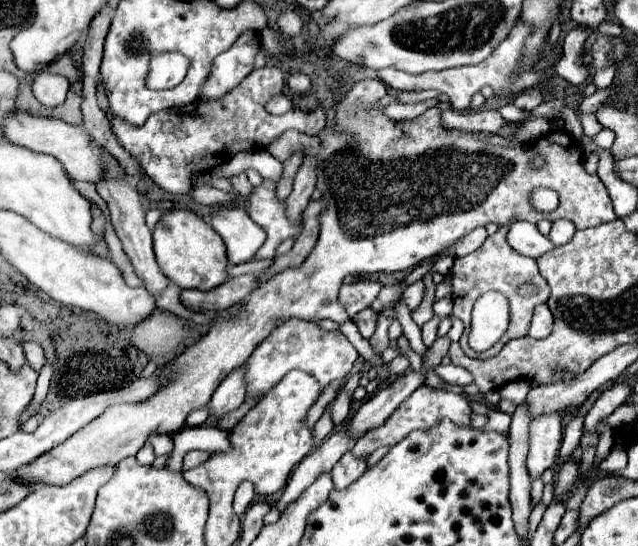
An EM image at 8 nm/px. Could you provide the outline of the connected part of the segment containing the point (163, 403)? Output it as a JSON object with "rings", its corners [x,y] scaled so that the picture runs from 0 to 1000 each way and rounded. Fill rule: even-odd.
{"rings":[[[564,148],[552,159],[552,167],[527,192],[527,233],[505,236],[502,247],[483,251],[470,240],[445,240],[436,255],[429,255],[417,277],[429,284],[436,295],[448,295],[461,277],[473,273],[476,284],[492,284],[498,291],[498,306],[505,310],[508,324],[498,328],[495,342],[505,350],[514,383],[502,397],[502,438],[486,467],[476,474],[473,489],[451,489],[448,496],[426,504],[417,511],[395,540],[389,544],[386,559],[379,559],[364,581],[339,588],[329,606],[301,636],[295,636],[282,654],[276,654],[276,687],[270,698],[257,705],[241,727],[216,742],[182,742],[163,753],[154,767],[129,782],[97,815],[66,830],[50,848],[41,848],[25,859],[25,881],[34,888],[103,888],[113,877],[132,870],[135,863],[160,852],[182,852],[191,841],[213,833],[216,822],[229,811],[235,793],[273,793],[288,778],[292,760],[301,749],[323,745],[339,716],[342,701],[370,672],[382,668],[386,658],[395,650],[398,636],[429,606],[442,588],[455,581],[467,581],[476,588],[502,588],[520,584],[536,592],[545,584],[539,562],[530,555],[530,529],[545,504],[571,504],[571,500],[592,500],[592,496],[636,496],[655,485],[665,474],[674,474],[693,463],[699,452],[712,449],[743,416],[777,408],[787,412],[806,397],[824,401],[831,408],[843,408],[850,401],[871,405],[878,397],[893,401],[903,419],[934,416],[953,405],[962,405],[959,368],[953,361],[950,342],[944,339],[937,321],[925,321],[912,302],[912,277],[900,255],[893,255],[884,240],[865,240],[856,251],[846,251],[837,262],[818,266],[809,262],[803,251],[803,236],[793,233],[784,240],[787,251],[799,255],[806,269],[765,269],[749,258],[746,244],[699,236],[690,225],[690,200],[677,196],[668,200],[649,222],[614,222],[599,211],[599,200],[586,200],[589,185],[605,174],[605,159],[599,148]],[[545,244],[555,244],[549,255]],[[734,255],[743,255],[743,266],[734,266]],[[840,288],[853,288],[856,299],[846,310],[834,310],[834,295]],[[840,342],[865,346],[878,357],[878,394],[850,390],[837,383],[831,372],[831,357]]]}

